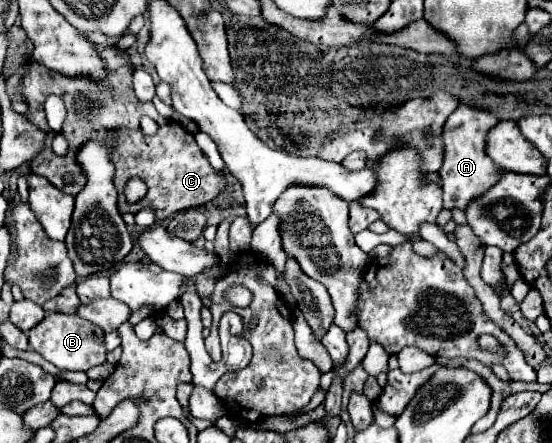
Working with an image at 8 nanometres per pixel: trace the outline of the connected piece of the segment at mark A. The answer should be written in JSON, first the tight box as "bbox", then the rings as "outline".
{"bbox":[439,103,501,209],"outline":[[[461,103],[445,121],[443,125],[443,165],[439,169],[441,175],[441,189],[443,189],[443,209],[465,209],[469,199],[481,195],[497,181],[501,167],[493,165],[489,155],[485,153],[485,131],[497,123],[497,117],[489,109],[481,109],[469,103]]]}

